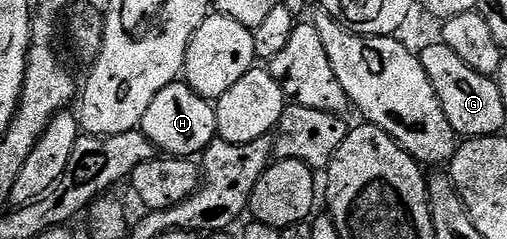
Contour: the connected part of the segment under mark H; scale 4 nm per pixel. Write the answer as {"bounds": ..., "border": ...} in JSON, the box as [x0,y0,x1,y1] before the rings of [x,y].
{"bounds":[139,82,217,158],"border":[[[185,82],[168,84],[165,89],[147,106],[147,114],[143,114],[139,125],[153,143],[154,149],[161,148],[169,158],[200,157],[212,146],[217,135],[217,110],[210,101],[202,99]]]}

